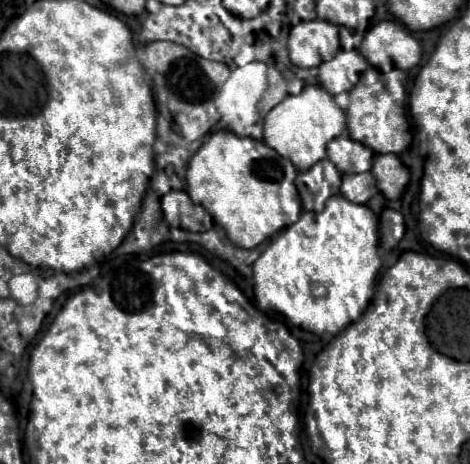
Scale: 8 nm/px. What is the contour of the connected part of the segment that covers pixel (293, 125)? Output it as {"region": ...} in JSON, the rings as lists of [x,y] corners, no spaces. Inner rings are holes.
{"region":[[[305,86],[301,94],[287,96],[265,116],[265,144],[289,158],[297,170],[307,170],[325,158],[327,142],[345,130],[345,112],[335,104],[333,96],[321,86]]]}

